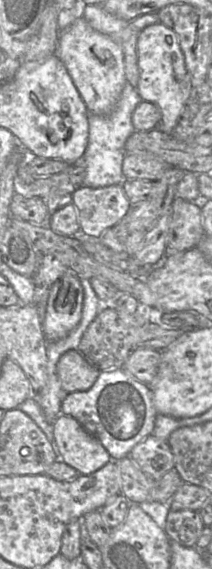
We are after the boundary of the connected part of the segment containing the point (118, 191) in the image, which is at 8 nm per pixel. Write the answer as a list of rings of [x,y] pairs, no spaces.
[[[122,184],[104,187],[79,186],[72,194],[83,236],[100,237],[107,229],[117,225],[132,206]]]

